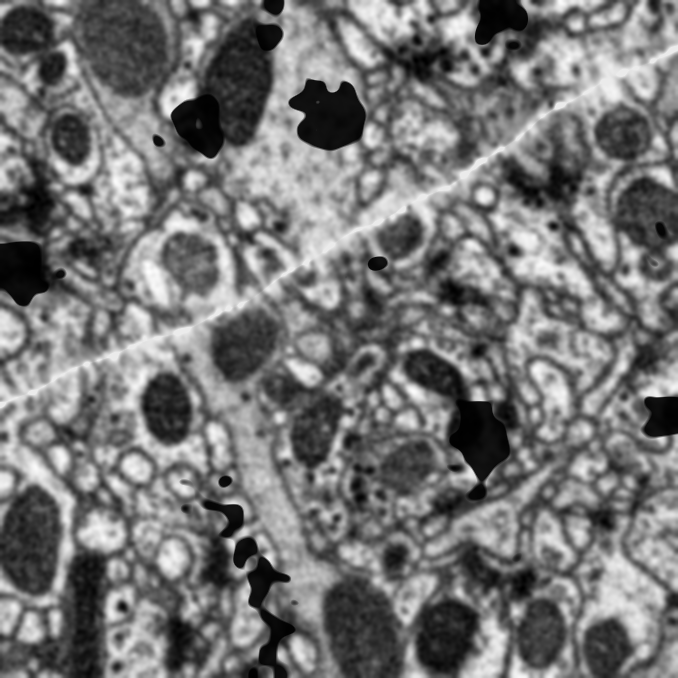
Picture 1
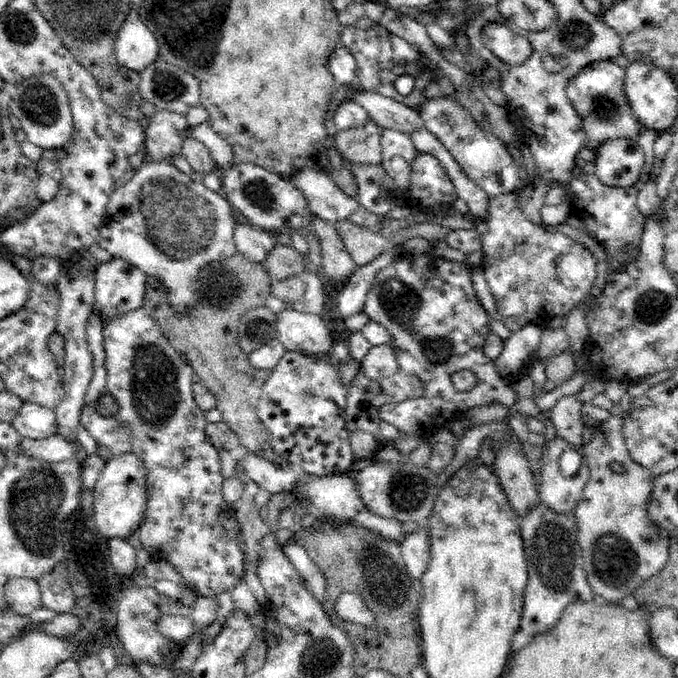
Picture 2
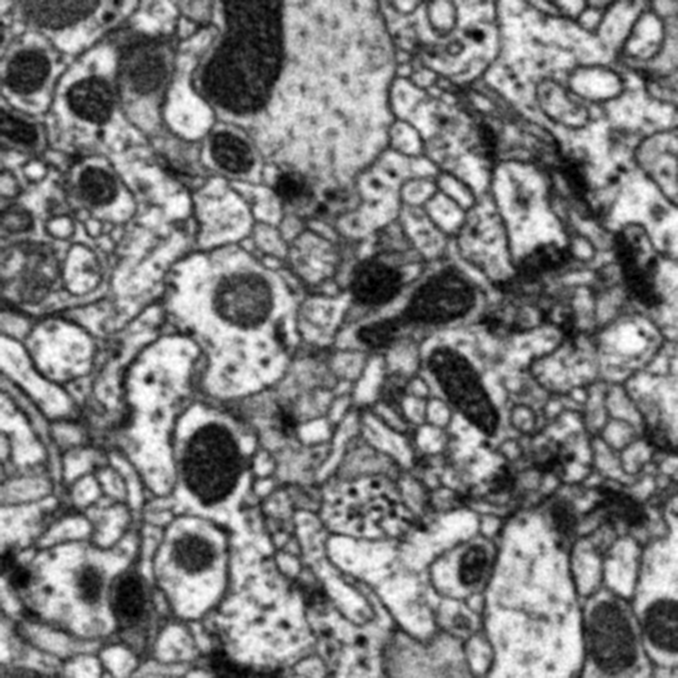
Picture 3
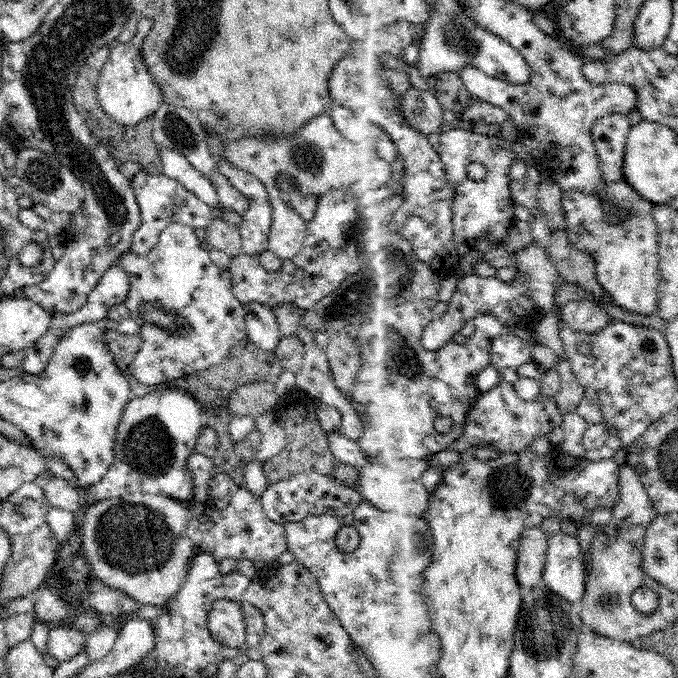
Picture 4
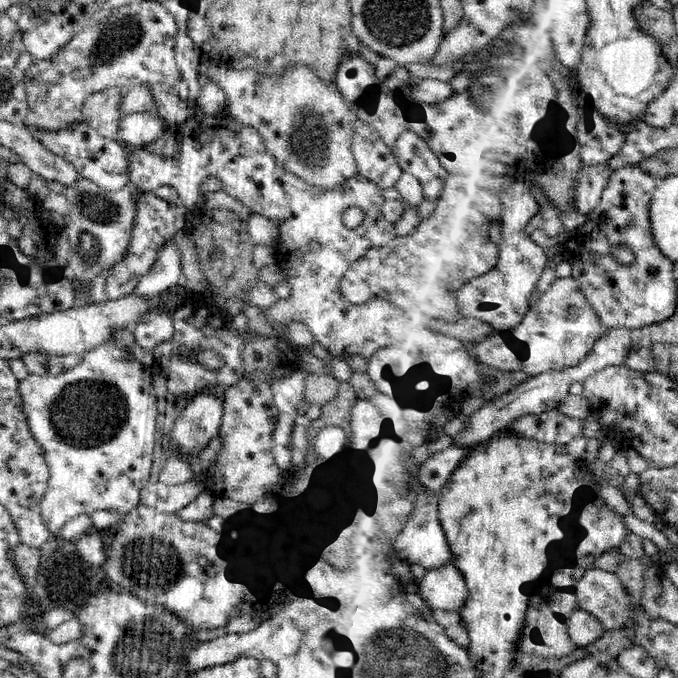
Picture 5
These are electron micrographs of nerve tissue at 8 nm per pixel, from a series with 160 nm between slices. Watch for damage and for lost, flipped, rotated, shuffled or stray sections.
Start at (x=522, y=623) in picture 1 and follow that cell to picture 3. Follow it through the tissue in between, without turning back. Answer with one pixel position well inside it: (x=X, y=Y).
(x=616, y=660)

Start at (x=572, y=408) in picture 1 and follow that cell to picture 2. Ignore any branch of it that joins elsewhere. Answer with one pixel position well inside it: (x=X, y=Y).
(x=521, y=350)

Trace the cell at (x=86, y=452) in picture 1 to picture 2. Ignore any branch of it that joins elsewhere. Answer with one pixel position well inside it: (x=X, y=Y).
(x=55, y=450)

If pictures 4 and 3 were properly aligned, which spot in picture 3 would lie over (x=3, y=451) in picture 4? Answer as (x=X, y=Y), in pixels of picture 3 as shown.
(x=61, y=469)

